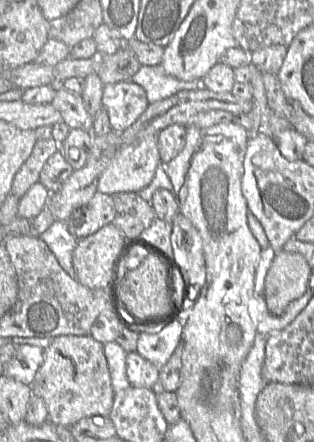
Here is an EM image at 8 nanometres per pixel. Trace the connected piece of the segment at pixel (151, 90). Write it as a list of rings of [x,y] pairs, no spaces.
[[[161,64],[142,65],[131,81],[145,90],[149,104],[167,99],[180,91],[195,90],[202,86],[201,80],[183,81],[167,74]]]

